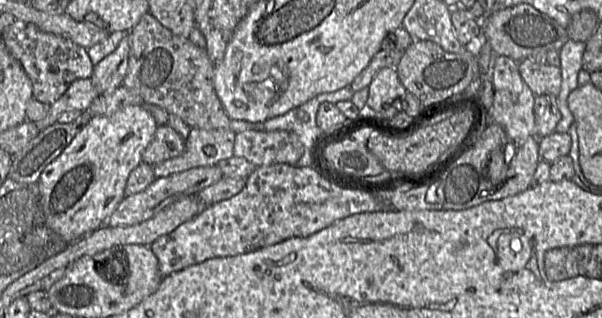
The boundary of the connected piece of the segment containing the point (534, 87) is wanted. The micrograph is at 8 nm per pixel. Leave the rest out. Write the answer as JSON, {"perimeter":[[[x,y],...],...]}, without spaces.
{"perimeter":[[[532,59],[523,60],[518,65],[521,77],[535,96],[558,96],[562,83],[559,67],[549,64],[540,65]]]}

